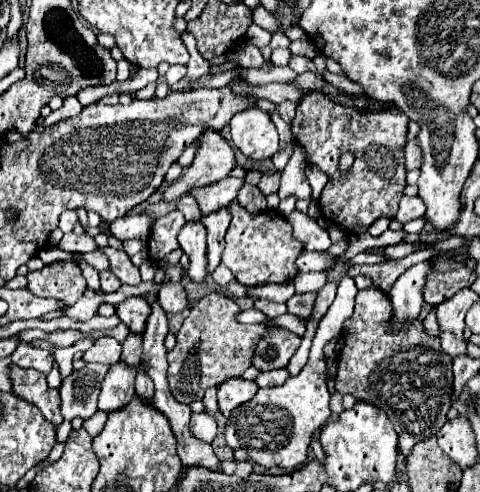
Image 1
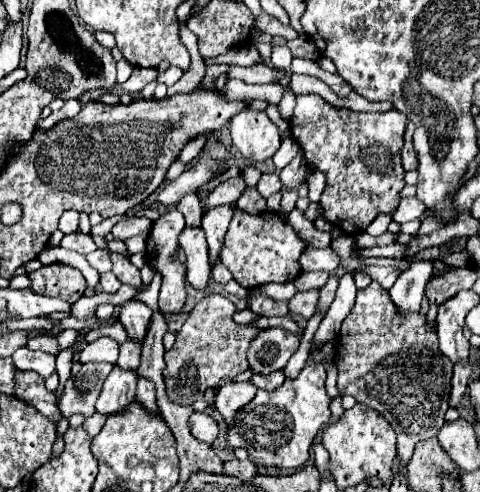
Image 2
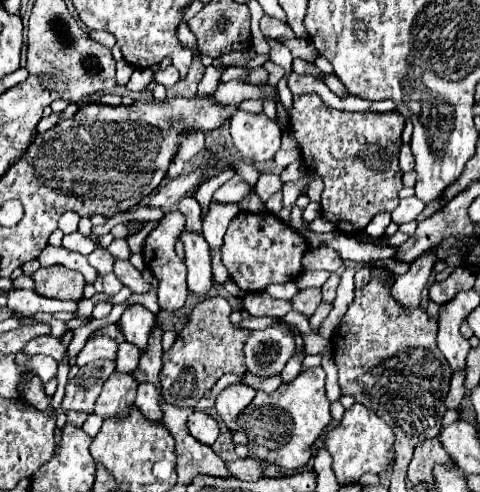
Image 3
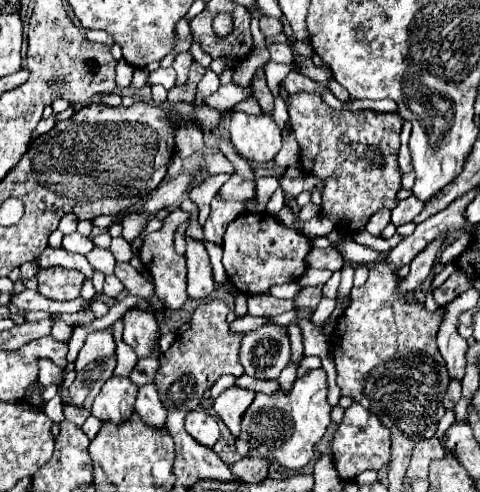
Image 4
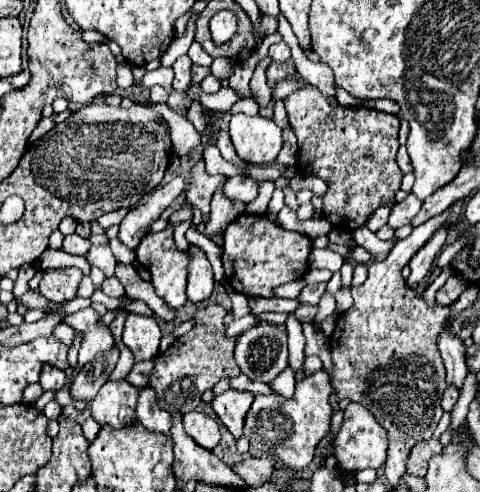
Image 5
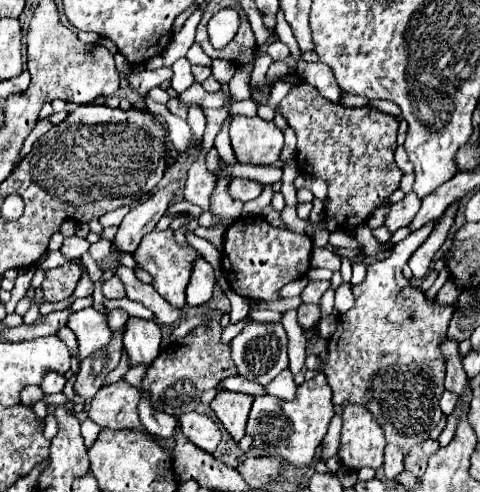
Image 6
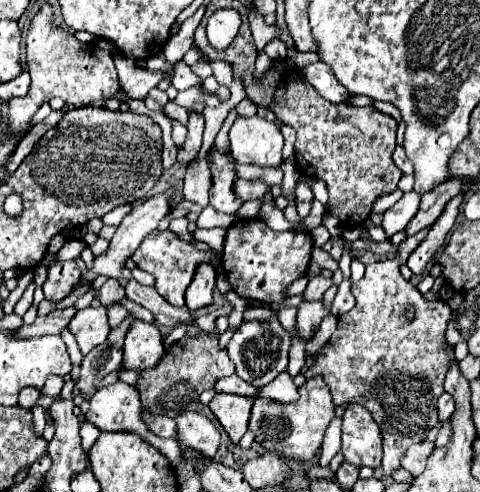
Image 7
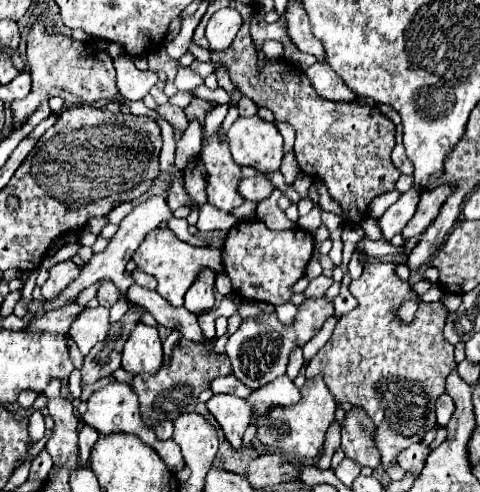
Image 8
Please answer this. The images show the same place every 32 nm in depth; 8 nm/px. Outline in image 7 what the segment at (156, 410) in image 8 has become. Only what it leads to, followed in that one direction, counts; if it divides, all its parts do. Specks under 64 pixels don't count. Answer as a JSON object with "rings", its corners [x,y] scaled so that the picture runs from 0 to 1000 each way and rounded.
{"rings":[[[454,667],[442,679],[417,671],[413,683],[388,683],[346,711],[333,728],[333,740],[317,748],[317,756],[296,756],[288,772],[288,797],[296,821],[304,821],[321,841],[346,841],[367,850],[379,837],[408,833],[417,821],[417,801],[467,768],[492,756],[483,732],[475,728],[471,707],[454,707]]]}

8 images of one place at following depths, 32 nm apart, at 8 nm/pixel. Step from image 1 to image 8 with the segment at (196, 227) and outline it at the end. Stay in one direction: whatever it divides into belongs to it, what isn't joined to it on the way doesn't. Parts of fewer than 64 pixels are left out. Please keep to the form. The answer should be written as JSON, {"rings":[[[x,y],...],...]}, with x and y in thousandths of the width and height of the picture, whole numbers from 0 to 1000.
{"rings":[[[421,545],[413,569],[392,585],[383,622],[400,638],[417,638],[446,622],[446,598],[442,598],[446,593],[446,561],[450,561],[450,553],[442,553],[438,545]]]}

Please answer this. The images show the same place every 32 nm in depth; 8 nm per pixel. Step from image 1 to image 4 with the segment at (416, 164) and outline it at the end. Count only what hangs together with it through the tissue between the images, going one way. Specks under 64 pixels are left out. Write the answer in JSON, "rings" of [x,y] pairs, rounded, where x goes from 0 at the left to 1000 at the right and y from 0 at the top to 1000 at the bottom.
{"rings":[[[833,297],[829,307],[829,333],[840,354],[860,348],[858,317],[850,309],[850,297]]]}

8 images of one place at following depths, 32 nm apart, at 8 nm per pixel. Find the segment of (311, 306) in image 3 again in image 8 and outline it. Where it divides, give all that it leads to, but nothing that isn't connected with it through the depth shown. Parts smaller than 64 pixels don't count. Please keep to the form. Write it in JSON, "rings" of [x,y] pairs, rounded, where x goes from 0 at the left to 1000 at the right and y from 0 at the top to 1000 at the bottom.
{"rings":[[[663,561],[663,565],[650,565],[646,569],[646,577],[642,577],[642,585],[638,585],[638,593],[633,593],[633,602],[638,606],[671,606],[675,602],[675,593],[692,581],[692,565],[679,565],[679,561]]]}

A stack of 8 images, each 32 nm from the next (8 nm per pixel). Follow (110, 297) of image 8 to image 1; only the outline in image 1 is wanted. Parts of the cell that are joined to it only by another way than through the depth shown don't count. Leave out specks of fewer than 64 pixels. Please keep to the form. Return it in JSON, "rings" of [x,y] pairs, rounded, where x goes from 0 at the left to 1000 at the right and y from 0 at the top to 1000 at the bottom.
{"rings":[[[229,549],[208,553],[208,573],[213,573],[217,593],[242,593],[250,585],[250,569]]]}

